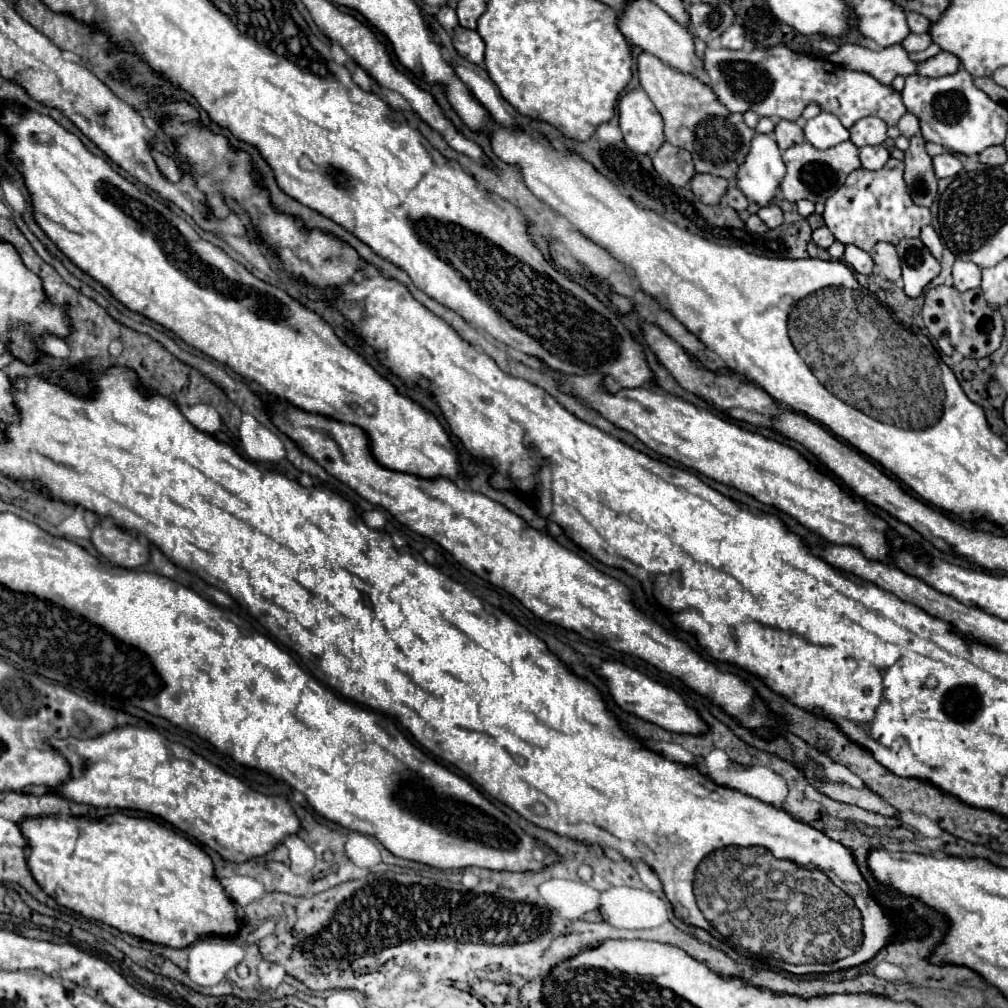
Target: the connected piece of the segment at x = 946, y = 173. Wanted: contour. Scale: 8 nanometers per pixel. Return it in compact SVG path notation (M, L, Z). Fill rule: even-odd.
M942 153L942 155L936 155L932 159L932 165L934 165L934 173L936 177L954 177L960 173L962 169L962 163L956 155L952 153Z

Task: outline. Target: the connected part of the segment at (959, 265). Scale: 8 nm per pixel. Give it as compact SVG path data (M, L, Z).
M956 259L954 269L952 269L952 277L954 277L954 287L958 291L968 291L968 289L980 287L980 267L972 261Z

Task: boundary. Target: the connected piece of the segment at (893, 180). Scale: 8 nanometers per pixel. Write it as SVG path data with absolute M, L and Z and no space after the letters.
M890 157L878 171L856 169L848 175L846 183L826 199L822 213L826 227L844 245L856 245L864 251L872 251L878 241L898 243L902 237L918 237L920 229L930 223L930 209L912 205L904 185L904 163Z

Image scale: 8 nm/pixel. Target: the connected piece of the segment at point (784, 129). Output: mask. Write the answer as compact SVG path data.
M778 121L776 129L774 129L774 139L780 147L780 151L796 145L796 143L802 143L804 141L804 133L800 129L798 123L792 123L792 121Z

